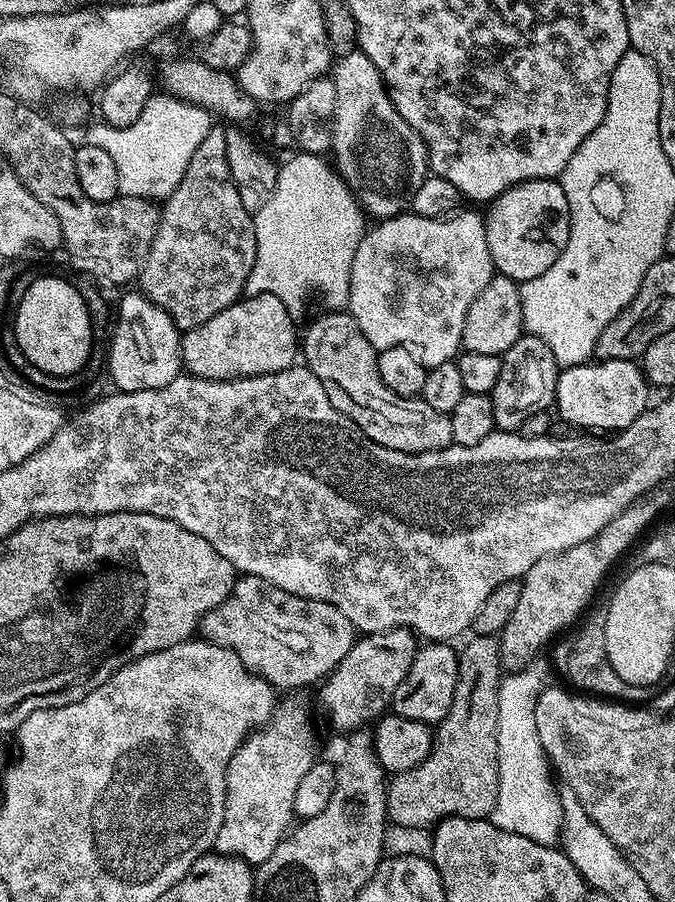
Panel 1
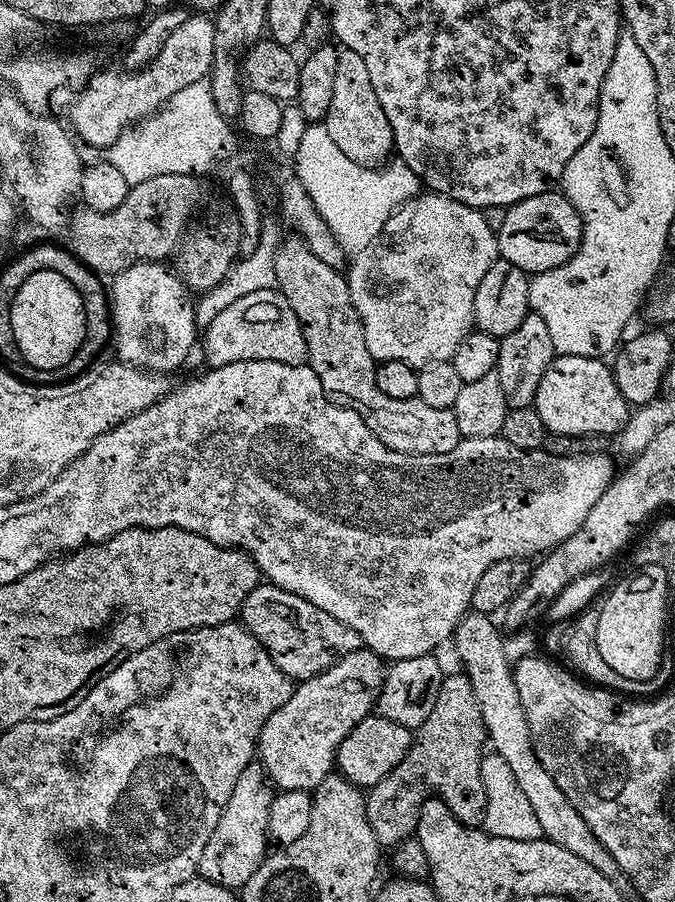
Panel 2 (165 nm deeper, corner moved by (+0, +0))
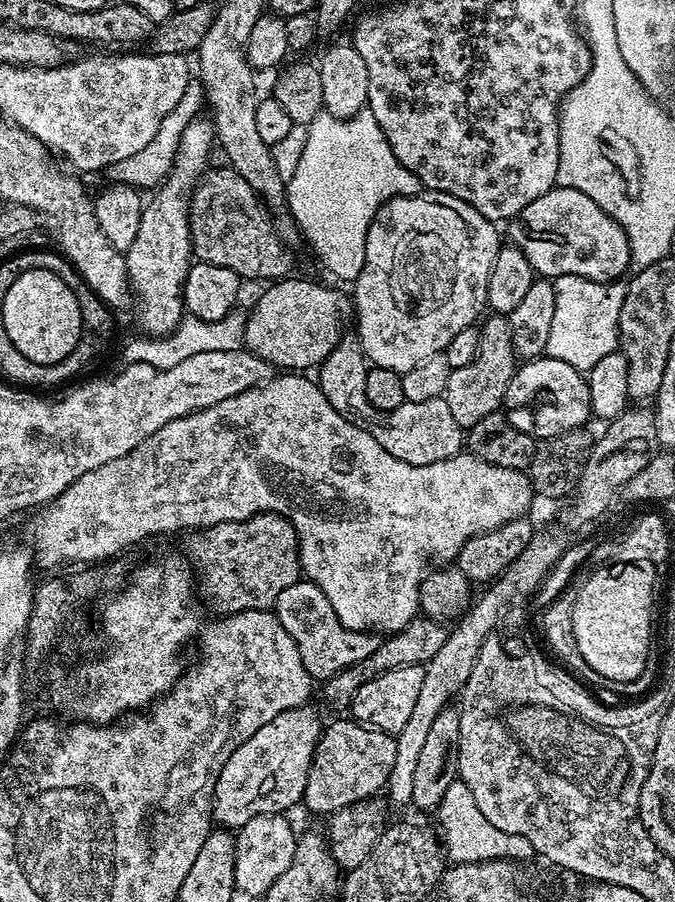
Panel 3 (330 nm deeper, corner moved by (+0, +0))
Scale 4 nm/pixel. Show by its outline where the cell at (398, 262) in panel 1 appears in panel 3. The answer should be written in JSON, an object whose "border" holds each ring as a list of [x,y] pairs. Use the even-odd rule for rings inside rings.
{"border":[[[421,190],[415,196],[396,196],[393,200],[387,200],[376,211],[376,217],[370,222],[370,230],[366,234],[366,262],[362,266],[362,274],[358,274],[358,278],[354,282],[354,288],[356,288],[356,296],[354,292],[356,329],[354,332],[364,351],[364,359],[368,361],[369,365],[394,370],[401,374],[414,370],[414,366],[432,359],[433,356],[441,355],[461,330],[473,327],[481,319],[480,311],[485,311],[488,303],[490,270],[494,266],[494,258],[498,254],[498,250],[502,247],[502,236],[500,240],[496,228],[497,225],[493,221],[487,220],[482,214],[478,214],[478,210],[474,210],[474,206],[445,192]]]}

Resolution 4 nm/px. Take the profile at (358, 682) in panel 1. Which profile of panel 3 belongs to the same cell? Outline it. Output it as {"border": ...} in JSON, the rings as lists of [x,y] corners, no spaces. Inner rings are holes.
{"border":[[[310,704],[294,707],[270,718],[266,726],[250,734],[250,738],[226,758],[226,766],[222,766],[218,774],[212,795],[212,818],[221,829],[238,830],[246,826],[250,818],[275,812],[284,814],[289,811],[287,808],[303,801],[310,762],[322,731],[322,723],[312,707]]]}

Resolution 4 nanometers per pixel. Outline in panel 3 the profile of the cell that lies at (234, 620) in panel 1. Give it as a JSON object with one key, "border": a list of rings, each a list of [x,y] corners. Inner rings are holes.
{"border":[[[307,578],[297,580],[294,586],[286,586],[286,590],[278,594],[274,611],[278,622],[286,626],[286,634],[294,638],[294,646],[298,646],[298,654],[302,654],[302,666],[306,666],[316,682],[330,679],[354,662],[362,662],[362,658],[378,650],[381,642],[377,633],[359,632],[342,626],[342,622],[338,622],[338,614],[334,614],[334,606],[326,602],[326,594],[322,594],[322,590]]]}

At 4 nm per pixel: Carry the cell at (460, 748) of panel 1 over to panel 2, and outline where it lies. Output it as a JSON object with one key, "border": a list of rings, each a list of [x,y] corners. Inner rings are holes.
{"border":[[[452,674],[445,675],[442,686],[438,690],[438,702],[434,702],[434,710],[430,710],[430,718],[426,718],[426,722],[422,722],[420,728],[415,729],[414,739],[410,750],[406,754],[406,758],[402,758],[402,762],[398,762],[398,766],[394,766],[394,770],[390,770],[390,774],[386,774],[386,778],[382,778],[382,782],[378,782],[373,788],[367,789],[366,799],[364,805],[366,806],[366,814],[368,815],[368,821],[370,826],[374,830],[376,840],[381,846],[397,846],[401,842],[409,839],[415,833],[416,827],[418,826],[418,818],[420,817],[420,807],[422,807],[428,800],[429,796],[437,796],[442,802],[446,802],[446,806],[450,806],[450,810],[456,815],[461,822],[471,828],[479,828],[484,822],[484,809],[487,806],[486,790],[483,788],[482,774],[480,773],[480,763],[482,762],[486,753],[486,733],[483,724],[482,710],[478,706],[478,698],[474,696],[474,690],[467,676],[463,674]]]}

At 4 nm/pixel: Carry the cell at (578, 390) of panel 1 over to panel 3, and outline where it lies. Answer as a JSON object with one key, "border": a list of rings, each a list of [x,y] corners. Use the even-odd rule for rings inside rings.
{"border":[[[547,354],[535,360],[524,360],[512,375],[507,387],[505,405],[512,408],[524,408],[540,400],[536,413],[532,416],[530,431],[540,440],[549,440],[563,432],[585,427],[592,416],[590,406],[590,390],[585,373],[566,362],[558,362],[558,358]]]}

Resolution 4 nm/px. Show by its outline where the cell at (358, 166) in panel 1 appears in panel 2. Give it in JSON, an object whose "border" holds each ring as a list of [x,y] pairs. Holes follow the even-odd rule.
{"border":[[[340,48],[334,74],[334,94],[330,97],[330,110],[324,115],[322,123],[334,146],[338,146],[338,150],[342,150],[350,162],[375,168],[383,165],[389,159],[388,155],[393,155],[390,122],[386,122],[386,114],[382,114],[382,102],[378,102],[378,94],[374,94],[366,62],[362,62],[362,57],[349,48]]]}

